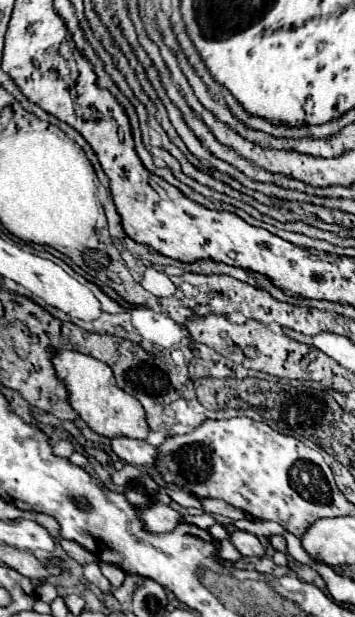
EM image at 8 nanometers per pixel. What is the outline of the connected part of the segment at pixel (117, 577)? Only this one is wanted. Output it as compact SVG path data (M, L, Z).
M100 562L100 570L102 570L102 574L108 578L108 582L110 582L114 588L122 586L124 576L126 576L122 570L116 570L116 566L104 566L104 562Z

